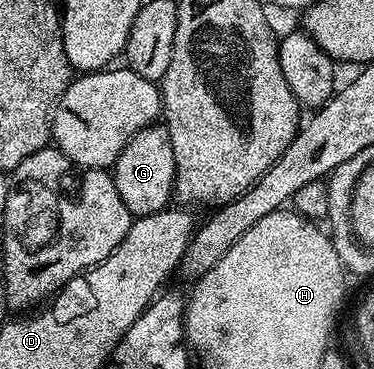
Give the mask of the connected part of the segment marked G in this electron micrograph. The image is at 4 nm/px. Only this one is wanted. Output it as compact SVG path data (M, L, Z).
M157 123L138 131L132 136L130 143L124 145L124 150L118 155L116 164L112 166L110 172L118 187L118 195L122 195L122 203L126 203L133 218L154 215L169 208L174 197L176 168L174 147L170 143L167 128Z

